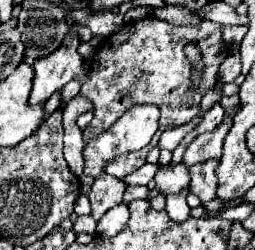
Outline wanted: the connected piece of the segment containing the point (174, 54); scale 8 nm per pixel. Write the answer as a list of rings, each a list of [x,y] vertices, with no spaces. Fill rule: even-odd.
[[[147,16],[143,20],[135,20],[125,24],[119,32],[107,36],[95,56],[91,58],[89,64],[89,82],[81,86],[81,96],[91,100],[95,118],[89,122],[89,126],[83,130],[85,140],[91,138],[91,134],[101,134],[107,130],[113,122],[119,120],[123,112],[127,112],[131,106],[139,102],[151,102],[161,110],[161,120],[159,120],[159,130],[145,146],[143,150],[135,154],[125,154],[115,158],[115,162],[107,164],[107,174],[123,178],[131,174],[133,170],[141,168],[145,164],[147,152],[157,146],[161,132],[177,128],[191,118],[195,118],[201,110],[201,98],[207,90],[211,90],[217,84],[217,70],[219,64],[229,56],[229,48],[223,42],[221,36],[221,26],[203,20],[199,28],[195,26],[171,26],[159,20],[157,16]],[[187,42],[197,42],[203,50],[203,82],[197,90],[189,88],[189,76],[191,76],[191,62],[187,60],[183,46]]]

